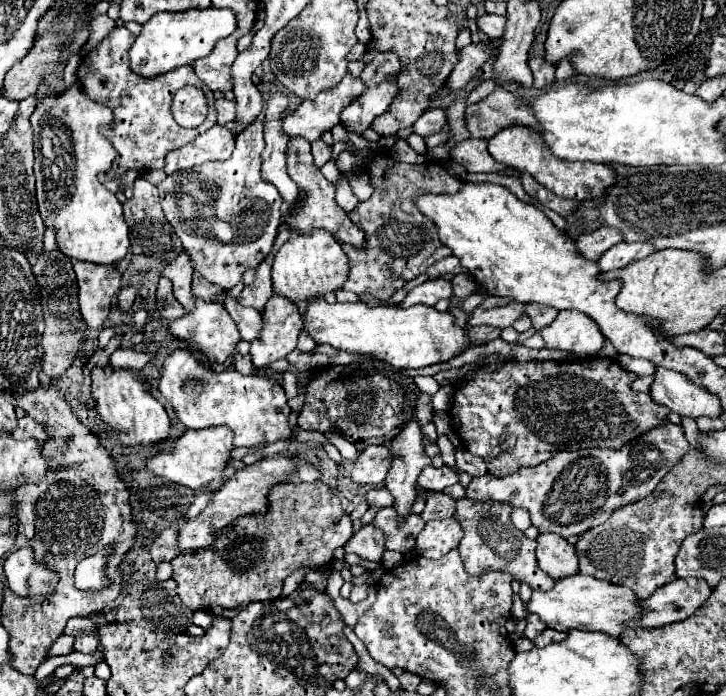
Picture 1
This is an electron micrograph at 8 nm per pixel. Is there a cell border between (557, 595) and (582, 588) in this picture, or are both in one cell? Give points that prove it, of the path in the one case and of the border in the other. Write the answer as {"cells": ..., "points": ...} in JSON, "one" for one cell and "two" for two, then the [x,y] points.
{"cells":"one","points":[[572,595]]}

